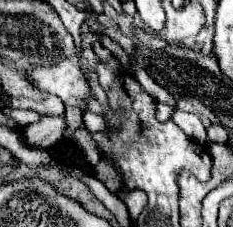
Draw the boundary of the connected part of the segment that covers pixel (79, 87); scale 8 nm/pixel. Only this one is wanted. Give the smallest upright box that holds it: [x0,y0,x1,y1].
[28,59,92,105]

